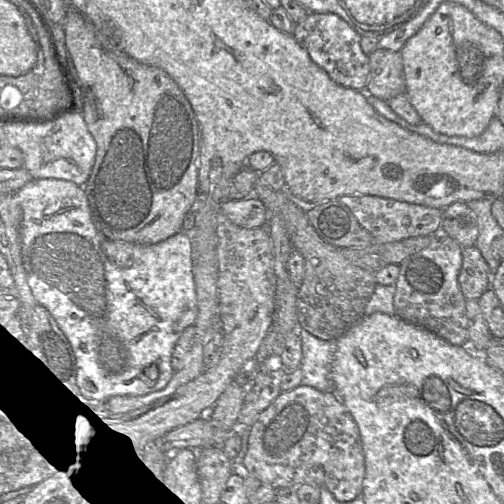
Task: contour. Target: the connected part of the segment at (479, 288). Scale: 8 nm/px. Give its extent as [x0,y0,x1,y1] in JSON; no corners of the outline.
[458,245,492,299]

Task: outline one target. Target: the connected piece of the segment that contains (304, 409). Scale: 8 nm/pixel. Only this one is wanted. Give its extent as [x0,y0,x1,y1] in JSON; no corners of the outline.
[242,385,365,502]

